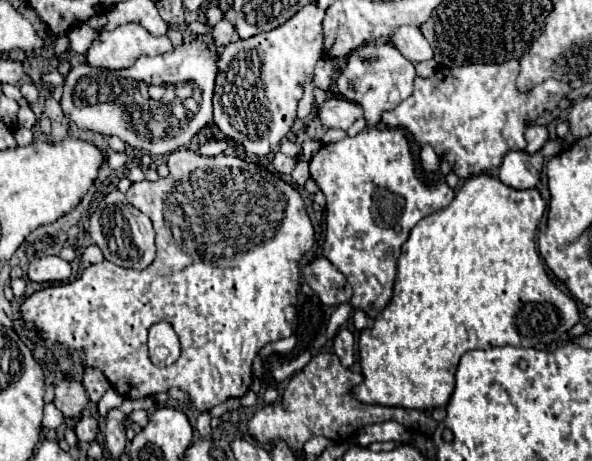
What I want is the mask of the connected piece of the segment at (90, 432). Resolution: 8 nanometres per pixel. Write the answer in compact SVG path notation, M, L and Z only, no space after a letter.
M83 416L77 424L75 424L75 432L77 432L77 438L81 442L91 442L97 438L97 432L99 432L99 422L97 418L93 416Z

